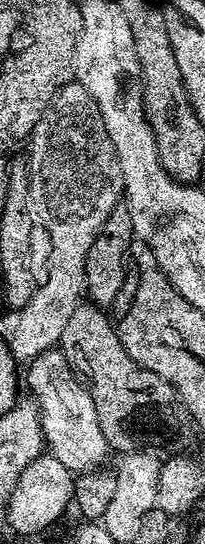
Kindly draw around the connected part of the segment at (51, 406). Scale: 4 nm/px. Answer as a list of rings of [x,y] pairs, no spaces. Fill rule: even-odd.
[[[51,350],[29,361],[24,372],[24,384],[30,387],[29,395],[42,415],[42,438],[49,455],[56,457],[75,474],[95,471],[102,466],[108,453],[104,430],[100,430],[100,418],[96,418],[96,406],[85,383],[76,375],[66,355]]]

